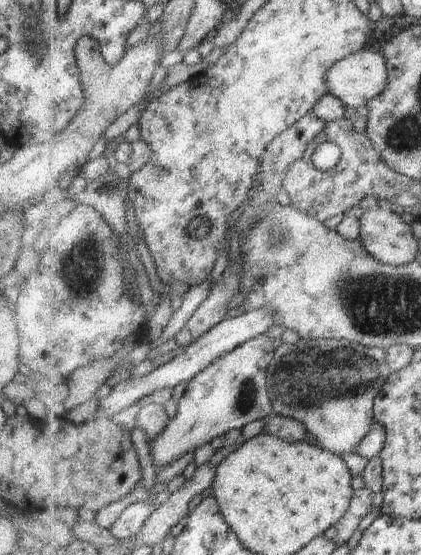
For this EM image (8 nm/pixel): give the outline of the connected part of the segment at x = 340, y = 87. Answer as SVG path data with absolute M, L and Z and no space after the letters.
M369 47L333 63L326 74L326 83L329 93L340 98L347 108L355 109L359 106L367 106L372 98L378 97L386 89L388 78L388 62L384 54L381 50L377 51Z

